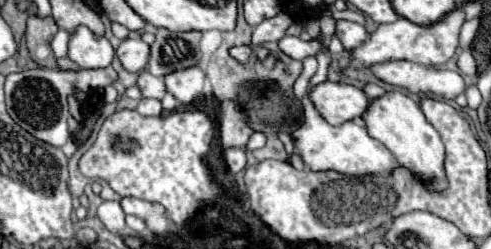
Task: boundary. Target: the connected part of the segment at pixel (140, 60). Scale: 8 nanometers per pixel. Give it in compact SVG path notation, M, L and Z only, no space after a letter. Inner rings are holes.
M127 38L117 48L117 56L125 70L141 72L145 70L147 60L149 60L149 46L141 38Z

